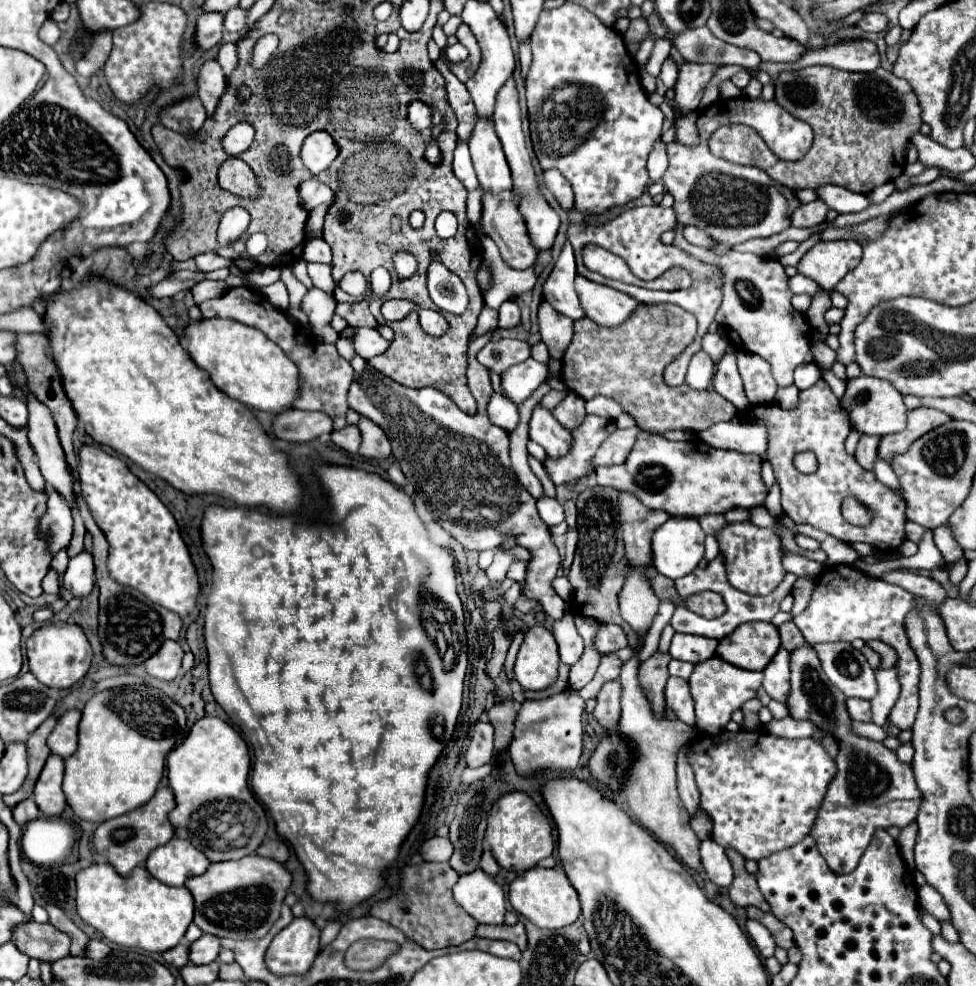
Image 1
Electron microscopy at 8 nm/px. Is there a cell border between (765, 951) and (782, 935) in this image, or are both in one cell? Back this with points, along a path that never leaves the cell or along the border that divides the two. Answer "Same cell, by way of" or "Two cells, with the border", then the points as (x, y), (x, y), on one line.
Two cells, with the border (747, 919), (759, 921), (764, 925), (772, 934), (777, 946)

